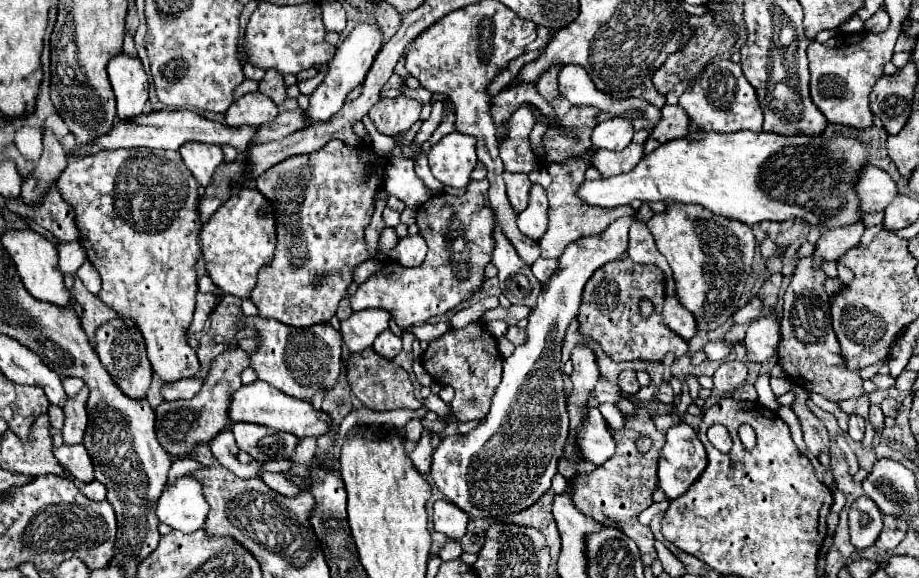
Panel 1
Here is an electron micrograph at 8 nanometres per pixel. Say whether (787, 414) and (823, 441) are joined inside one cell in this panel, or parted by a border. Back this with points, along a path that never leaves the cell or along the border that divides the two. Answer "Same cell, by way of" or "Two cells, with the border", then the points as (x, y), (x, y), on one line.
Two cells, with the border (791, 406), (794, 414), (800, 420), (804, 442), (806, 442), (809, 451)

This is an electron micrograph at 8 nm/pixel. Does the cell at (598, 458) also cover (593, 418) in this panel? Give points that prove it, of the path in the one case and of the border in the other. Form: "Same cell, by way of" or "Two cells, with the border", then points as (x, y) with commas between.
Same cell, by way of (603, 446)

